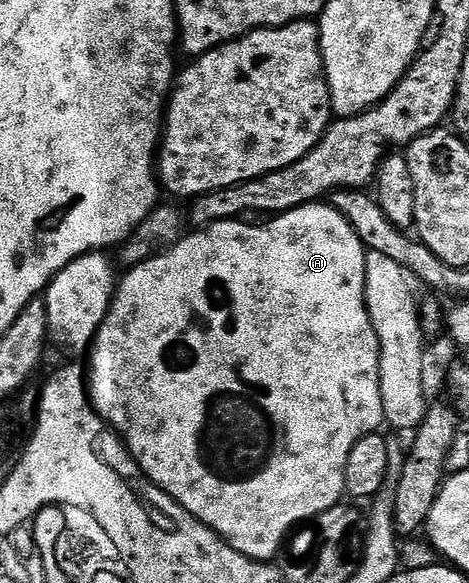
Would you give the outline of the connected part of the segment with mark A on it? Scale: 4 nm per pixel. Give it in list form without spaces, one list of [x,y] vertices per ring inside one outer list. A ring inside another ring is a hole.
[[[311,204],[309,206],[297,206],[294,210],[288,210],[284,214],[271,217],[266,220],[263,226],[253,226],[250,220],[231,220],[228,222],[217,222],[211,226],[204,226],[187,233],[176,245],[170,249],[162,251],[147,262],[141,262],[138,266],[127,269],[126,274],[121,275],[117,283],[114,298],[110,302],[110,311],[106,313],[106,318],[95,336],[92,349],[89,351],[90,366],[88,365],[88,393],[91,402],[94,403],[94,411],[102,417],[107,426],[113,428],[120,435],[125,447],[138,462],[138,466],[151,480],[159,486],[168,496],[177,500],[178,505],[193,516],[199,518],[203,524],[215,530],[219,536],[227,542],[238,554],[243,554],[246,558],[255,560],[270,560],[277,555],[283,542],[287,541],[290,529],[297,522],[305,523],[313,520],[319,514],[330,510],[333,506],[339,505],[343,501],[346,485],[344,484],[344,468],[348,460],[348,452],[365,434],[375,433],[383,425],[382,417],[382,397],[380,396],[380,380],[378,379],[378,369],[380,368],[380,352],[378,351],[378,337],[372,328],[372,320],[368,316],[366,307],[366,255],[368,251],[356,236],[356,232],[336,212],[329,204]]]

